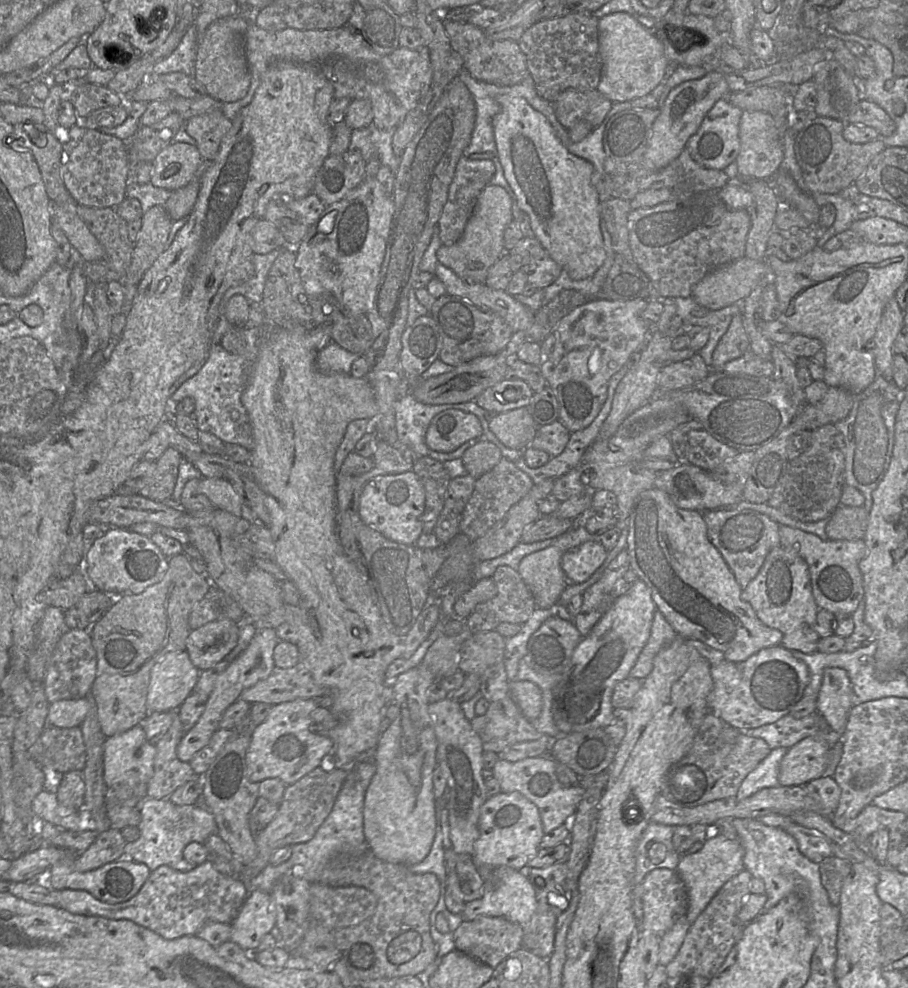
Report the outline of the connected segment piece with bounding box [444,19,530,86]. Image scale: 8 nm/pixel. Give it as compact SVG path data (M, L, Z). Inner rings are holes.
M444 19L444 26L450 38L452 49L461 56L463 67L474 78L500 86L514 86L530 74L526 57L517 41L510 39L491 40L486 36L483 29L468 21Z

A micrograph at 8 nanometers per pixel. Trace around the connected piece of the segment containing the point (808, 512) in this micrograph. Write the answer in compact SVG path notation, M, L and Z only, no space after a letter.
M827 424L812 430L807 448L796 458L788 460L784 475L766 504L801 522L816 522L828 518L835 508L835 493L841 485L844 463L845 440L835 425Z

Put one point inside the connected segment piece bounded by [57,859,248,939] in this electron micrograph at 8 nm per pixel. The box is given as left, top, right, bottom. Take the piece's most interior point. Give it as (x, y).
(171, 903)

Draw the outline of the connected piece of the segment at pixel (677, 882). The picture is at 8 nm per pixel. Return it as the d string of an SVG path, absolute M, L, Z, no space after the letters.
M674 869L650 871L641 883L643 917L640 929L661 937L688 910L688 894L683 881Z

